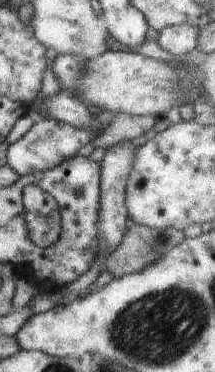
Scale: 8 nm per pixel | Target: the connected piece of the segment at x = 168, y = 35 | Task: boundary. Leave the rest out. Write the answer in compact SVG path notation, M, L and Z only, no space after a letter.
M173 25L159 31L156 42L167 52L175 54L178 58L181 54L186 55L197 48L199 29L189 25Z

